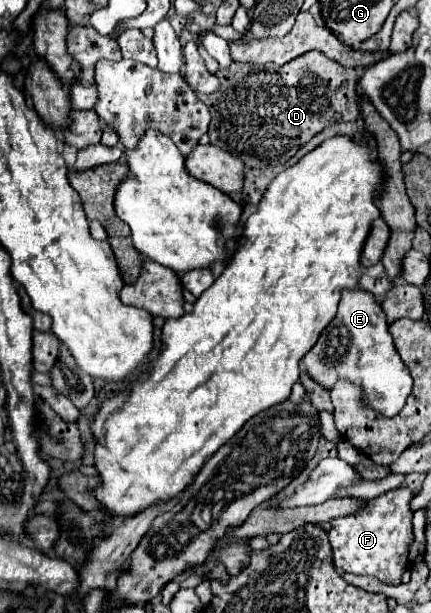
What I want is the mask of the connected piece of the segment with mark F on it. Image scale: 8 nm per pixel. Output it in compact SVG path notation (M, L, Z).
M400 487L372 499L370 505L360 509L356 515L334 519L334 527L328 531L334 549L334 565L344 569L346 573L368 575L386 585L400 585L404 571L410 569L408 555L410 545L414 543L410 509L412 497L414 495L408 487Z

